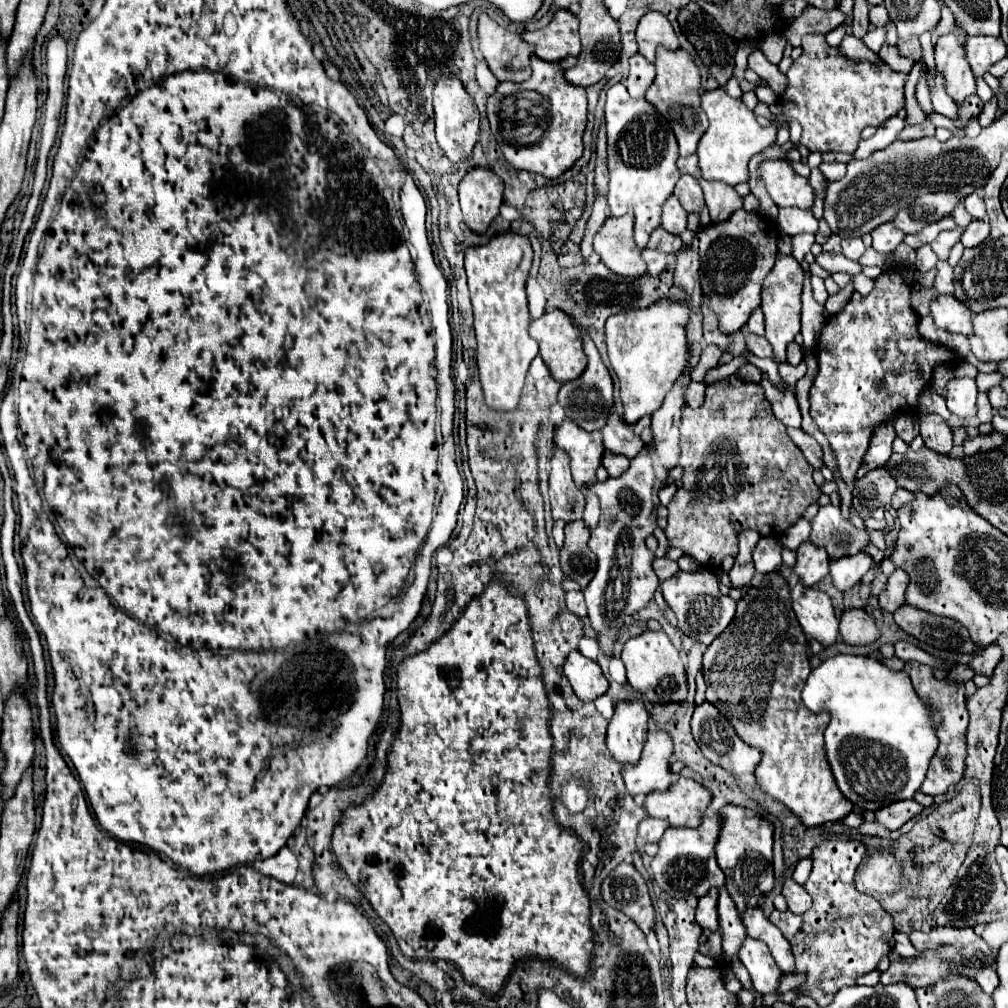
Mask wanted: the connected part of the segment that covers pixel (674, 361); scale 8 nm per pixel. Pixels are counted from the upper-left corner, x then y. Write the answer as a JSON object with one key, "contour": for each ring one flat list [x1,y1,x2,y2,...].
{"contour":[[656,301,646,309,628,313,616,313,606,321,606,345,614,373,620,381,620,397,624,408,623,419,628,424,637,423,643,416,652,415,664,401,668,389,676,383,676,377,688,367,688,337,686,327,690,321,690,307,680,301]]}

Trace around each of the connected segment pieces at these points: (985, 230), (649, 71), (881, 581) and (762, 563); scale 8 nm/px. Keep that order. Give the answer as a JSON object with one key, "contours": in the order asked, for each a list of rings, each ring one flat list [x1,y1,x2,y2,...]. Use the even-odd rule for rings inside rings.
{"contours":[[[972,221,966,229,964,229,964,235,962,235,962,245,964,247,976,247,980,245,982,241,986,241,990,235,990,225,986,221]],[[636,53,632,59,630,59,630,75,628,79,624,81,624,85,628,87,628,93,636,99,636,97,644,97,646,89,652,85,656,77,656,69,654,69,654,63,650,63,644,55]],[[874,562,872,568,876,571,876,577,871,584,871,593,878,596,885,589,887,577,880,571,878,563]],[[762,537,752,555,754,555,754,565,756,565,756,571,758,573,770,573,770,571,778,571,782,567,782,543,778,539,772,539,772,537]]]}

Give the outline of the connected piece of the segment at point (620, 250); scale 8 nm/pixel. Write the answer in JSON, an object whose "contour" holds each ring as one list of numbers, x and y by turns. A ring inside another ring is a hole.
{"contour":[[628,213,624,217,608,217,606,223,602,225,602,229,594,237,594,251,602,257,602,263,608,269,612,269,614,273,628,275,628,277,640,277,646,273,646,265,644,265,644,259,640,257,642,249,638,249,634,243,632,225,634,225,634,221,632,221,632,217,628,217]]}

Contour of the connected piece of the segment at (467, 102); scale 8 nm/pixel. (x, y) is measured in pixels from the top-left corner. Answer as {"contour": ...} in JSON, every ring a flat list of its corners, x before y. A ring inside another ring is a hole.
{"contour":[[440,77,434,87,434,113,436,113,436,139,446,157,454,163,466,159,478,141,478,109,474,99,466,93,458,77]]}

